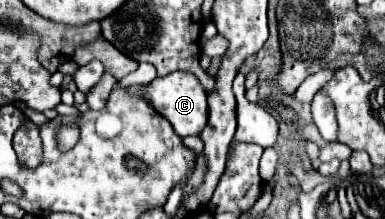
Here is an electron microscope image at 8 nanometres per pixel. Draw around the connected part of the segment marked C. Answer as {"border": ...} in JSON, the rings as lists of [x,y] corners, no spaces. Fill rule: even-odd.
{"border":[[[174,71],[166,77],[156,77],[148,85],[132,85],[128,87],[128,93],[142,97],[158,115],[170,121],[172,129],[180,137],[198,135],[202,131],[202,125],[206,125],[206,91],[192,73]]]}

